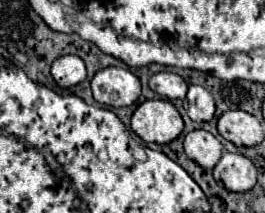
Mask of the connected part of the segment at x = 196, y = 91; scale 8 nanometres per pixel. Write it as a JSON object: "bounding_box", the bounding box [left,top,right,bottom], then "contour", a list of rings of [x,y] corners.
{"bounding_box":[184,85,214,121],"contour":[[[190,85],[184,101],[186,113],[192,121],[210,121],[214,117],[214,97],[202,85]]]}

